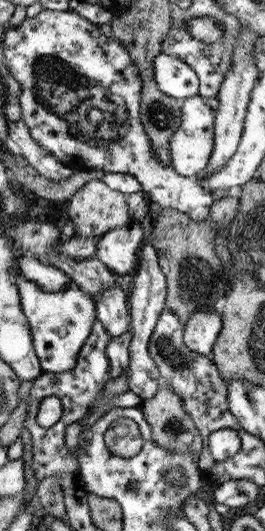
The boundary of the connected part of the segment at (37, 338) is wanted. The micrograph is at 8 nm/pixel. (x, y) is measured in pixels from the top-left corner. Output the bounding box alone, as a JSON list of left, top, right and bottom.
[16,274,96,373]

